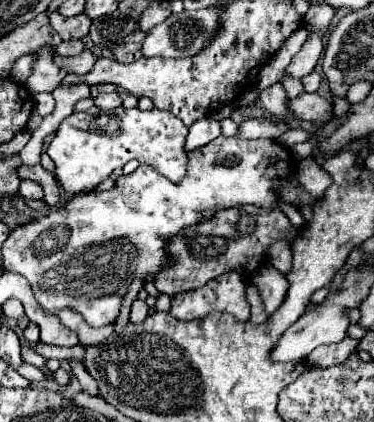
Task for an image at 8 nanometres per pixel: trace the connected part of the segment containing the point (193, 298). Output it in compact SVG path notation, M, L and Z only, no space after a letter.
M228 272L224 276L218 276L216 280L210 280L208 284L204 284L204 288L196 288L192 292L180 292L180 296L174 296L170 314L178 320L198 320L200 316L208 316L208 312L228 312L236 320L246 322L250 318L250 304L246 302L244 290L246 290L246 280L236 272Z

